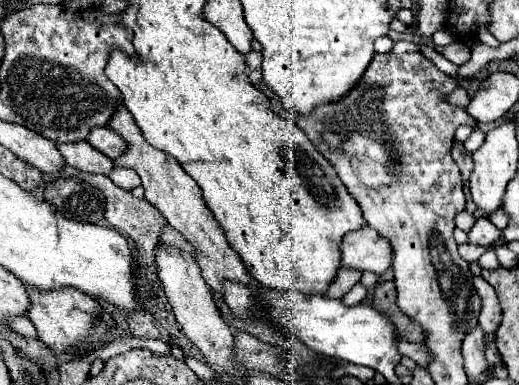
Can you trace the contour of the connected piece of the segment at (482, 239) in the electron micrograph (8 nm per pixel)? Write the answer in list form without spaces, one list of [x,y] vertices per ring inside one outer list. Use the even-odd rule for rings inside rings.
[[[477,218],[473,228],[467,232],[467,236],[469,236],[469,244],[489,246],[501,238],[501,230],[495,228],[487,218]]]

